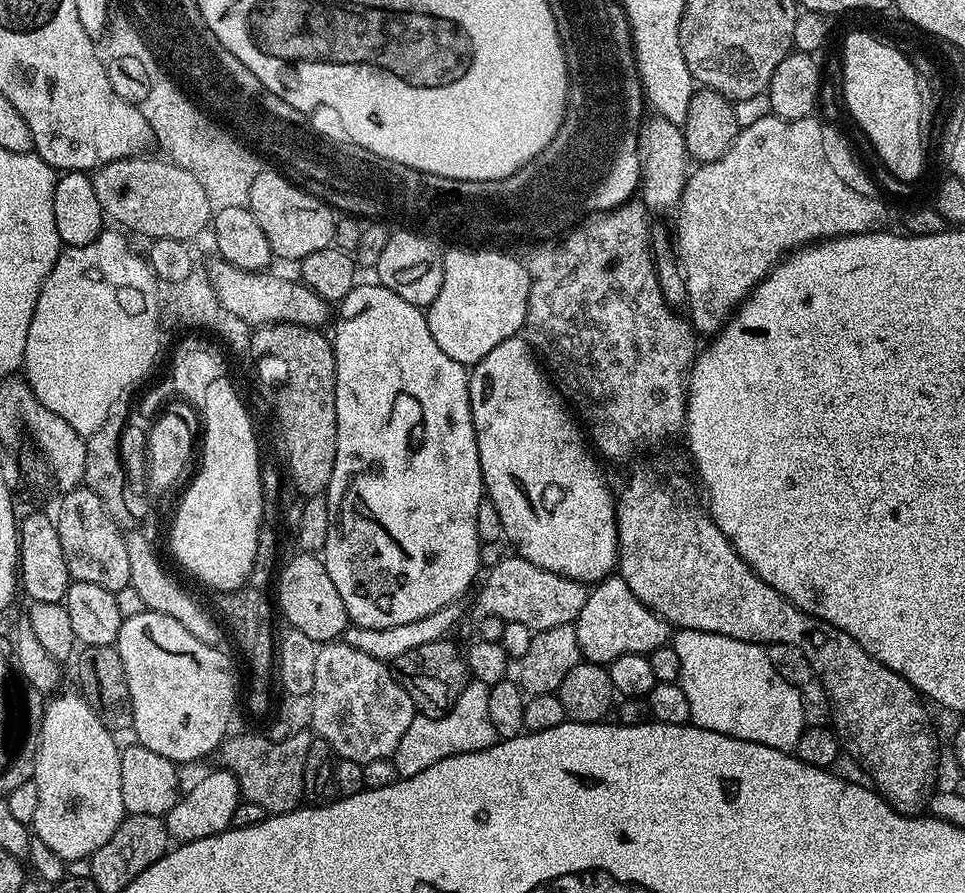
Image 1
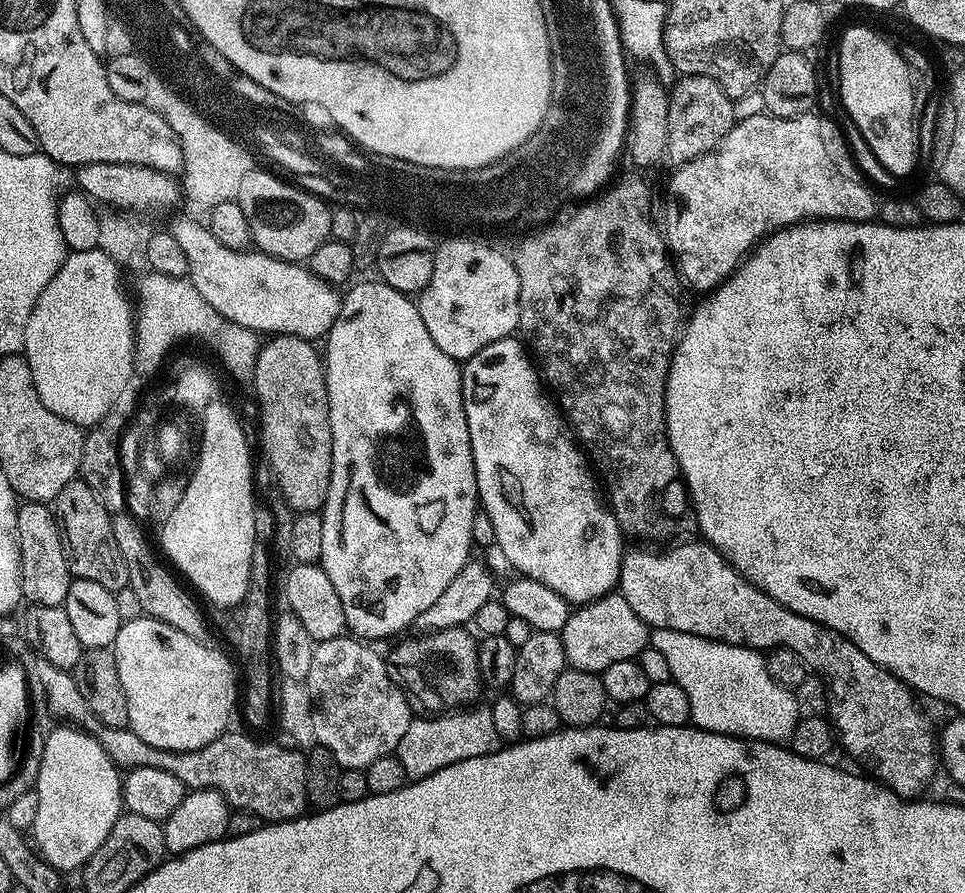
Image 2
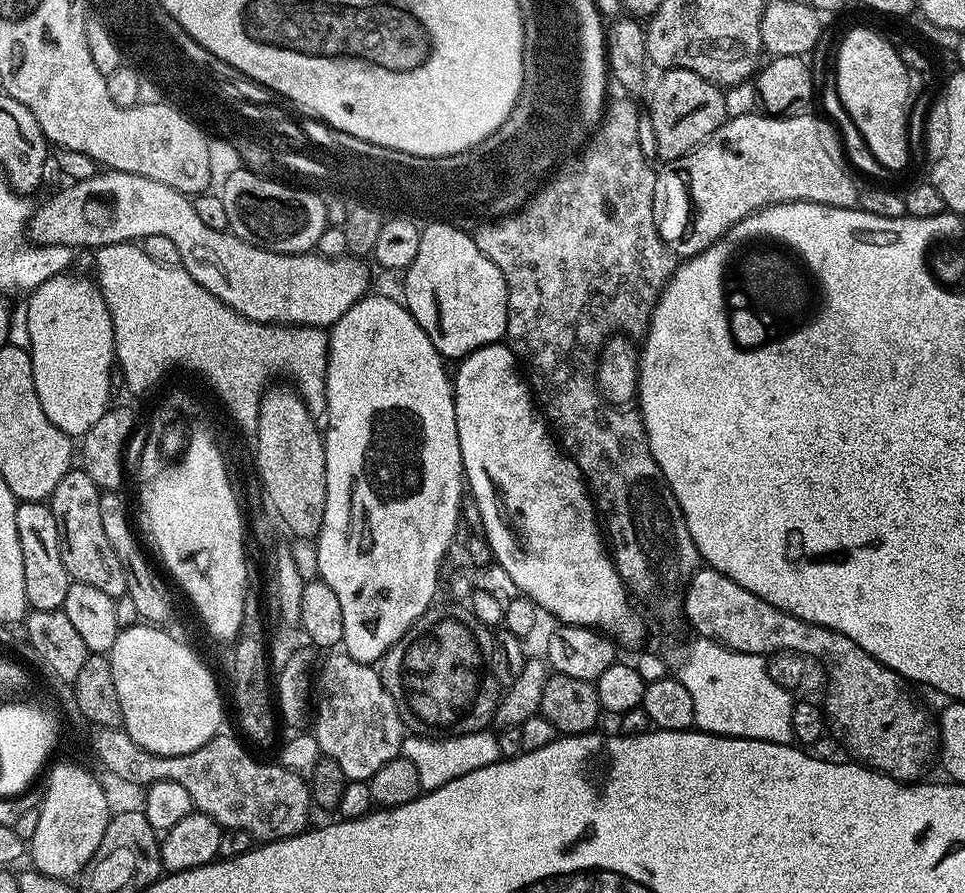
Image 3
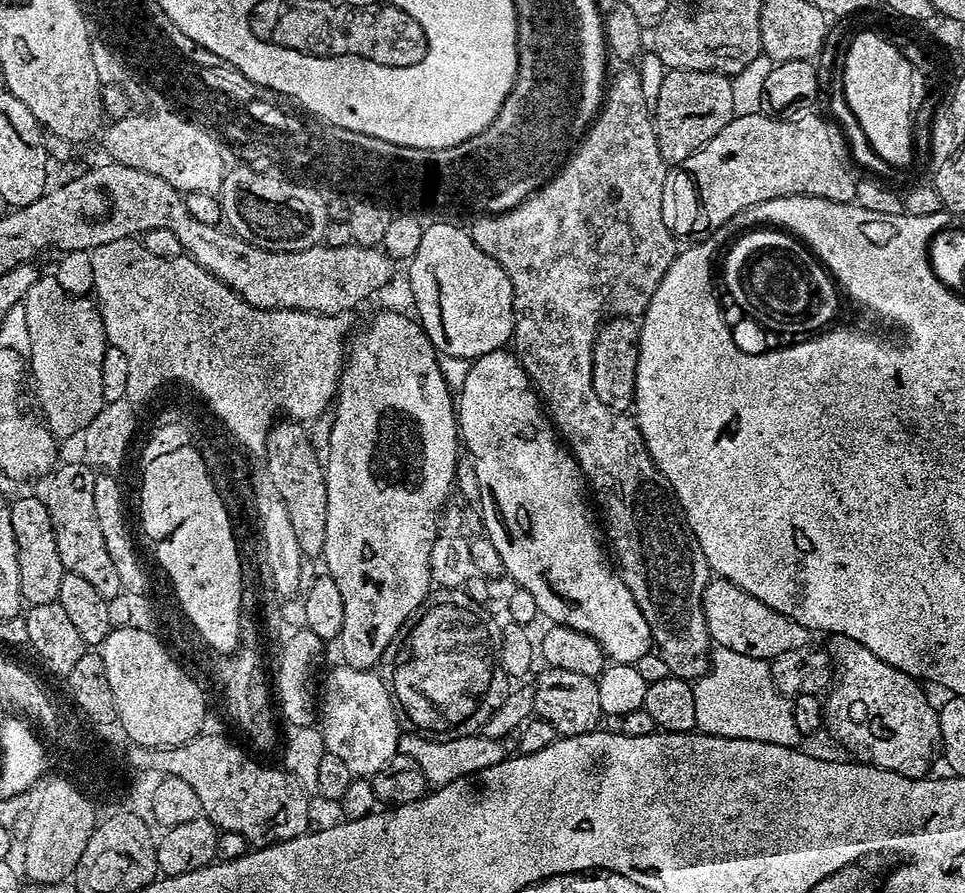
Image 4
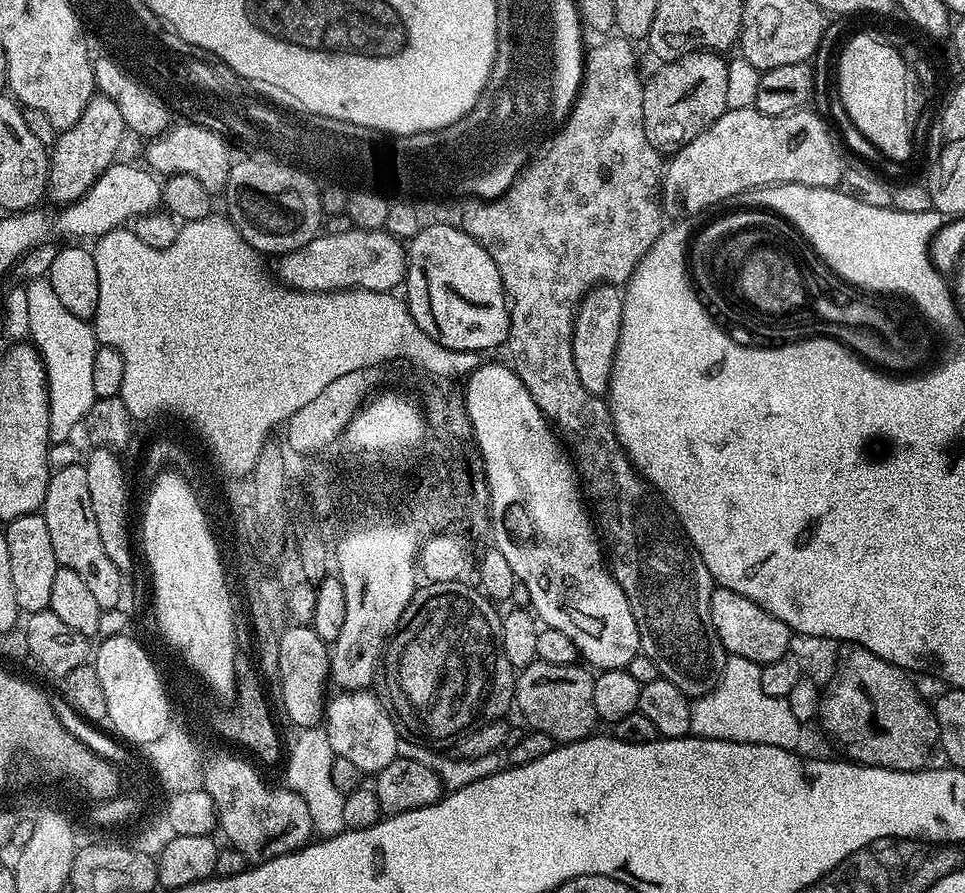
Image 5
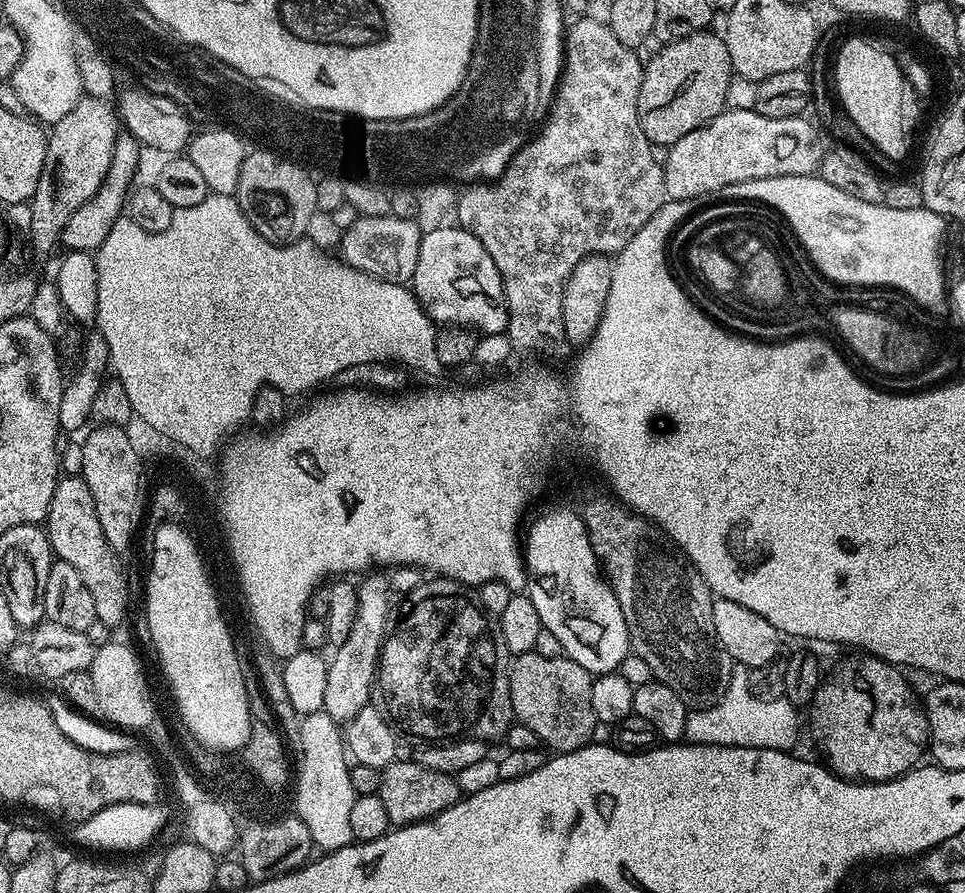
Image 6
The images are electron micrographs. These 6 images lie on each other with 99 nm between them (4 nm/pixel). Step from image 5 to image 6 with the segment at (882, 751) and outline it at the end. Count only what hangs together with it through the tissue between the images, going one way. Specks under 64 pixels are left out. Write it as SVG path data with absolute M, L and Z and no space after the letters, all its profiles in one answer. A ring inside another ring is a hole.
M852 654L849 658L841 659L835 665L832 677L825 679L816 696L812 699L810 711L812 711L812 732L816 735L816 740L820 743L820 748L824 751L823 759L827 767L831 768L838 776L843 776L846 780L858 780L861 782L879 782L881 780L895 780L897 776L903 776L905 772L911 772L913 768L921 763L920 755L925 755L926 749L930 744L930 733L928 730L928 716L924 712L924 705L921 697L912 692L910 685L907 684L901 669L895 664L888 664L885 660L879 660L877 656L871 654Z

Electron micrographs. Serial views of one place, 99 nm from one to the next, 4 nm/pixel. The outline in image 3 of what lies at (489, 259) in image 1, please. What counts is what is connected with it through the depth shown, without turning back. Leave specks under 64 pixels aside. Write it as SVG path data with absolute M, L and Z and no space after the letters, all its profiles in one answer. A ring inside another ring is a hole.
M425 223L424 242L419 255L403 273L403 303L408 312L420 323L422 330L434 342L440 355L445 358L466 358L474 350L487 344L499 344L508 330L508 283L504 272L482 250L478 250L475 239L465 229L454 230L452 223Z

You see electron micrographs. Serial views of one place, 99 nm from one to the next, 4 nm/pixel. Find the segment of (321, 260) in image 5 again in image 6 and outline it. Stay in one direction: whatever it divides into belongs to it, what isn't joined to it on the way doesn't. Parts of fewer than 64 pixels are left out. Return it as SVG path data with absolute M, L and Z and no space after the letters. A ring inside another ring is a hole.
M357 215L354 226L343 229L340 240L339 259L352 268L362 270L379 280L389 280L395 284L407 285L414 274L414 266L418 266L418 250L422 231L416 220L408 220L404 216L366 217Z

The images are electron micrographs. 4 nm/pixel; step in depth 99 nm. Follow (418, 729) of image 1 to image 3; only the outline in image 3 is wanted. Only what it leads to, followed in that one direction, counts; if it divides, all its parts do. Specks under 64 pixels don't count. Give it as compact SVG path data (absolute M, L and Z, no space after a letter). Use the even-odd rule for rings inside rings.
M492 730L479 732L457 732L455 734L416 734L405 735L402 755L410 758L418 769L418 782L421 789L441 788L470 770L482 770L482 766L497 764L502 758L498 746L498 735Z

